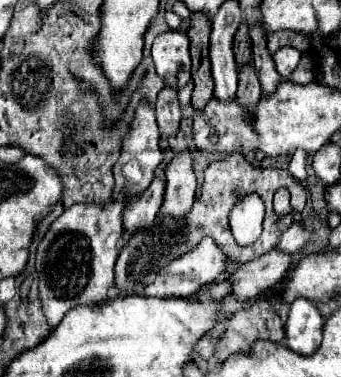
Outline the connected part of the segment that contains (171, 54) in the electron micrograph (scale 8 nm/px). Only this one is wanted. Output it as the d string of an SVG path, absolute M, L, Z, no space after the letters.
M166 31L154 39L152 59L156 73L166 85L180 91L190 79L190 49L188 35L180 31Z

